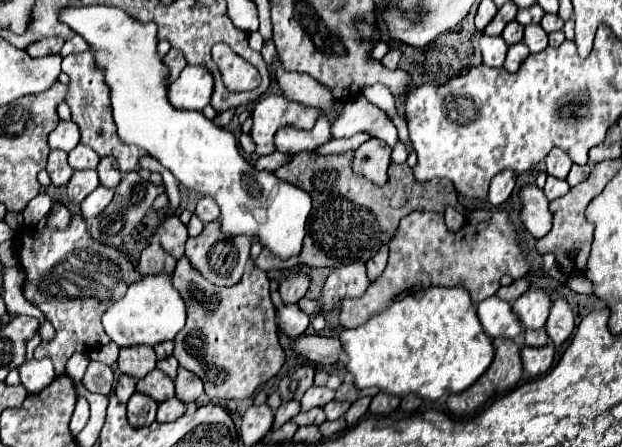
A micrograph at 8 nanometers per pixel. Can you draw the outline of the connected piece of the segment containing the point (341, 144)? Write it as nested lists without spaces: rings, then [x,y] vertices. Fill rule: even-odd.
[[[366,131],[356,133],[356,135],[350,137],[350,139],[330,139],[330,141],[326,141],[324,145],[320,145],[314,153],[320,153],[320,155],[332,155],[332,153],[354,151],[356,145],[362,145],[366,139],[370,139],[370,133],[366,133]]]

